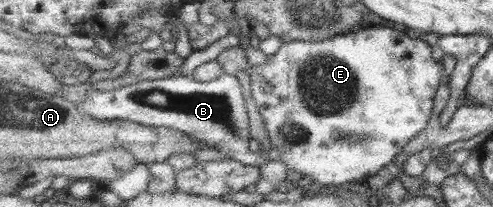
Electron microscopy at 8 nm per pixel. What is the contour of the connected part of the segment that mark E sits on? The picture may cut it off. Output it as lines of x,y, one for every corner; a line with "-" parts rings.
363,26
352,33
343,34
343,36
331,38
331,40
283,42
275,54
267,56
264,63
253,66
249,72
251,96
264,121
264,128
268,132
272,148
278,149
280,159
287,165
287,168
299,172
302,176
310,176
312,180
317,180
323,187
342,187
349,182
363,180
365,176
382,174
383,168
389,166
398,154
404,152
404,148
428,127
431,120
435,96
441,86
445,66
443,66
443,62
433,58
430,48
433,46
418,39
414,33
403,33
393,30
393,28
379,28
379,26
373,26
373,28

